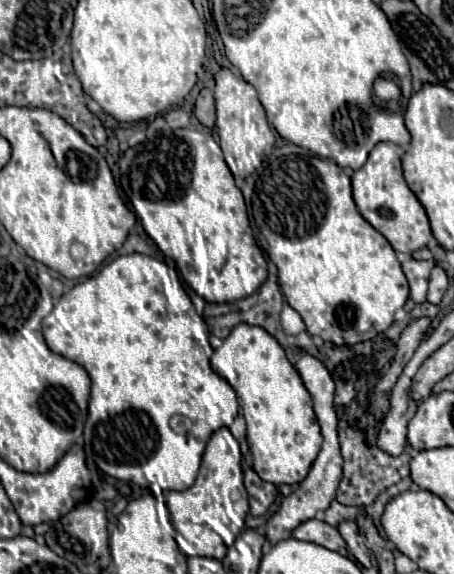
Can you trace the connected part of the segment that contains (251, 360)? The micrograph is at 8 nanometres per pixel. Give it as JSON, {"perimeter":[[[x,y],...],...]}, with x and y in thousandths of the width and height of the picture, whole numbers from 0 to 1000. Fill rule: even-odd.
{"perimeter":[[[526,563],[491,594],[491,601],[474,608],[465,622],[465,639],[478,653],[500,660],[500,667],[518,678],[531,699],[544,740],[544,768],[557,793],[557,817],[566,821],[566,828],[601,845],[663,841],[676,831],[681,814],[707,782],[707,754],[689,720],[689,695],[672,678],[654,643],[637,632],[628,608],[615,601],[615,594],[579,570]]]}

